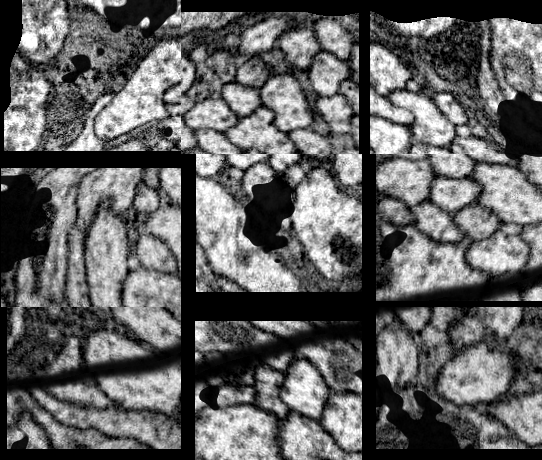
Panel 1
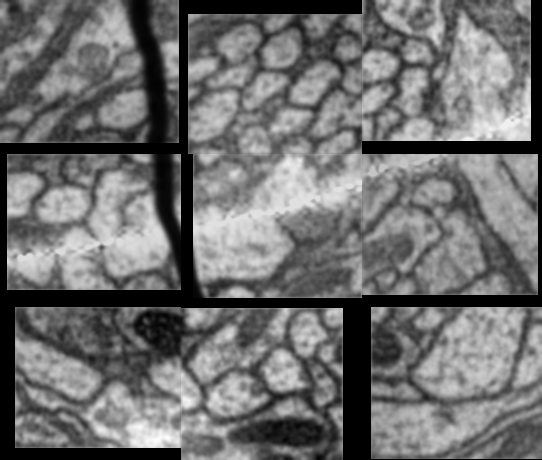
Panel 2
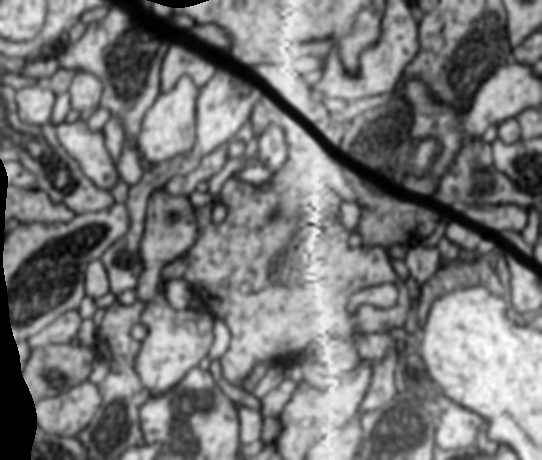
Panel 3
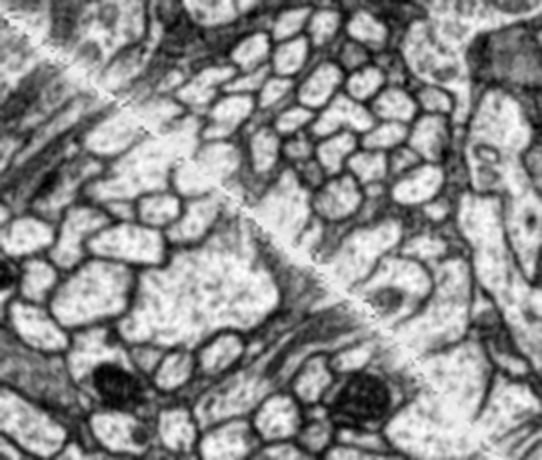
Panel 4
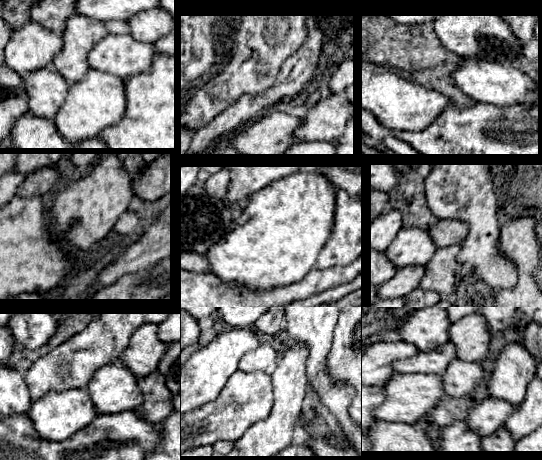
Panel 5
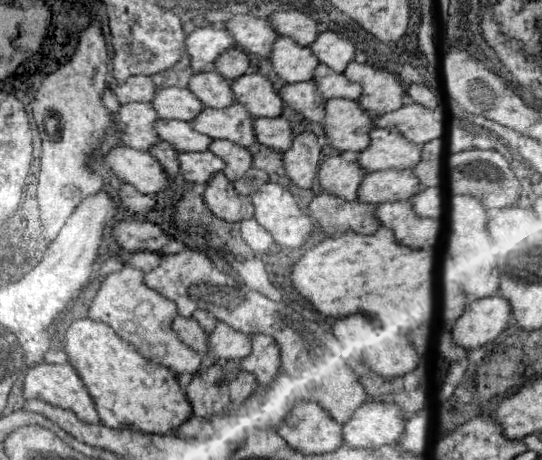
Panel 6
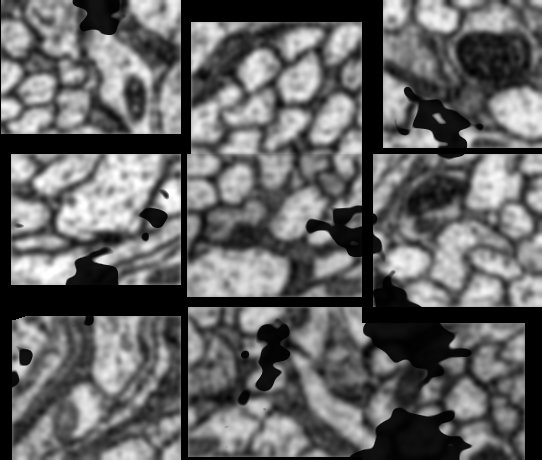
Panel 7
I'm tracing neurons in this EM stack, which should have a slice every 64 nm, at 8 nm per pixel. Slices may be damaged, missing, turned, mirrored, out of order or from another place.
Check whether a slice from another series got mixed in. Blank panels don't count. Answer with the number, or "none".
3

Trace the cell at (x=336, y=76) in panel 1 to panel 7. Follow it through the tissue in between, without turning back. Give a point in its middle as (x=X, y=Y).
(x=300, y=82)

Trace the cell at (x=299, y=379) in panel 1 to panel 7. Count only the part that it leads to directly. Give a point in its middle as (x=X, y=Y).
(x=466, y=401)

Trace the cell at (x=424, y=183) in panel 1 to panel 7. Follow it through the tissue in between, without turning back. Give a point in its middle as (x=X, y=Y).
(x=235, y=185)

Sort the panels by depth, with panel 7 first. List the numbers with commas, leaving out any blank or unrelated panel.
7, 6, 2, 4, 5, 1

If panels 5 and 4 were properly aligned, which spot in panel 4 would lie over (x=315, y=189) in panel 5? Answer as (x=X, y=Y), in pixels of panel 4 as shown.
(x=470, y=365)

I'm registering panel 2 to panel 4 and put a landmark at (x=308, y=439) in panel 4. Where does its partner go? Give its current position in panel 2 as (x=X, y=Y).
(x=306, y=394)

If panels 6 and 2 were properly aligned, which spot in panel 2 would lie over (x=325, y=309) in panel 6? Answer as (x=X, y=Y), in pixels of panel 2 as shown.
(x=273, y=278)

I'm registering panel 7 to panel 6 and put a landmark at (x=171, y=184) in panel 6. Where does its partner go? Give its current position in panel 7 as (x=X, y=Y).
(x=226, y=332)

